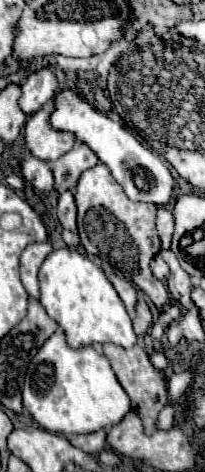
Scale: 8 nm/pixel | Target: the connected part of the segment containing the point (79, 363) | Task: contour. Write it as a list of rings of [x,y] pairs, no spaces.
[[[57,329],[29,365],[23,387],[23,407],[47,431],[61,435],[93,433],[117,425],[129,413],[129,397],[117,381],[105,355],[93,347],[73,349]]]

